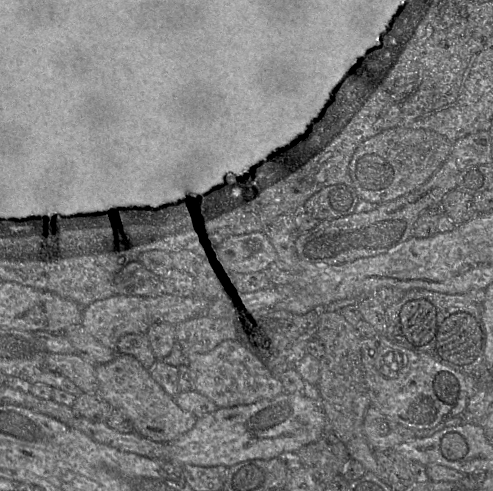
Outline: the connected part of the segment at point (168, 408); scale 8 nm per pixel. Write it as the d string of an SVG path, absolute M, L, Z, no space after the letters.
M118 353L115 358L96 365L99 383L97 394L132 423L133 432L156 442L171 442L191 430L197 416L181 409L151 376L150 371L133 356Z

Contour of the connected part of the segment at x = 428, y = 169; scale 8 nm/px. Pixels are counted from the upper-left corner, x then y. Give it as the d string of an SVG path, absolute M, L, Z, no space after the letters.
M393 128L363 142L350 162L353 186L361 199L382 204L417 189L446 162L453 143L428 130Z

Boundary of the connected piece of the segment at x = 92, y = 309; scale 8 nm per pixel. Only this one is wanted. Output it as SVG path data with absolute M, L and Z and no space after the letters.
M114 295L83 308L82 326L103 345L116 350L119 340L128 334L146 334L153 324L148 317L145 298Z

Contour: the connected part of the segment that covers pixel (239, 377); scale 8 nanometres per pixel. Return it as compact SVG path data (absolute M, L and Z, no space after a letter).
M225 340L208 353L187 357L186 365L193 381L193 390L213 401L218 408L248 405L263 399L273 399L284 392L280 378L275 377L267 366L237 340Z

